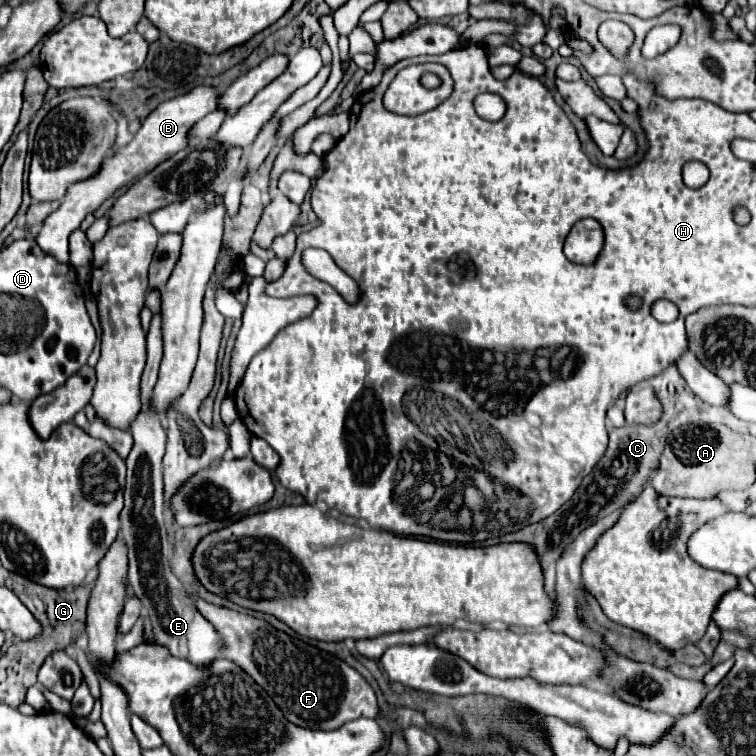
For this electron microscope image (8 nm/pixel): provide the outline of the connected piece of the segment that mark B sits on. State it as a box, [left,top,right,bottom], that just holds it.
[35,86,221,262]

